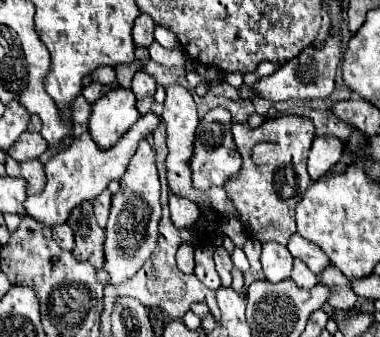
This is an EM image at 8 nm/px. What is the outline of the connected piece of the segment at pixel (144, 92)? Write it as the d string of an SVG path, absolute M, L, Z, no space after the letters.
M140 70L140 72L136 72L136 76L132 80L132 92L136 94L136 100L138 100L138 112L140 114L150 112L150 106L154 104L156 80L148 72Z

